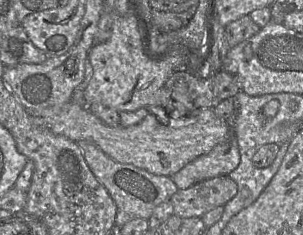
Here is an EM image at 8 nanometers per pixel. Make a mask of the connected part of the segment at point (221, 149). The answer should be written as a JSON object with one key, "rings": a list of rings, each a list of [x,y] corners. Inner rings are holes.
{"rings":[[[234,101],[234,113],[229,119],[226,120],[226,122],[230,127],[229,139],[217,144],[209,152],[200,155],[199,157],[189,162],[188,164],[186,164],[182,169],[180,169],[178,172],[176,172],[171,176],[171,179],[177,186],[178,190],[187,189],[188,187],[206,179],[210,179],[210,178],[214,178],[222,175],[228,175],[230,172],[232,172],[237,168],[237,166],[240,163],[240,153],[239,153],[238,143],[235,138],[235,101]]]}

